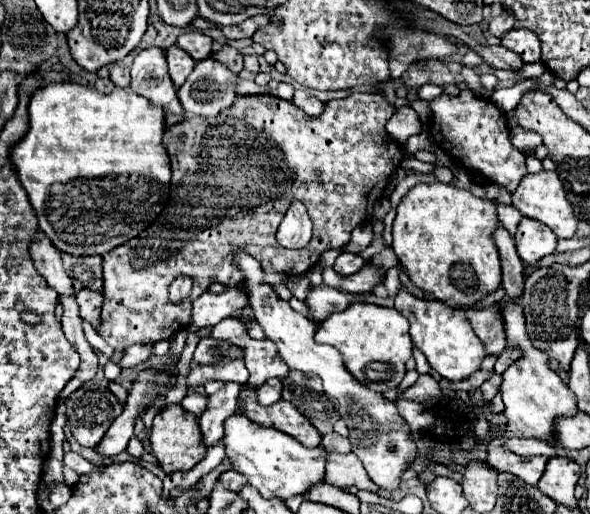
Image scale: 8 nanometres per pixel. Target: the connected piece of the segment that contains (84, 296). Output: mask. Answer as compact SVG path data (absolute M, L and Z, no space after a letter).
M81 289L81 291L77 291L75 299L81 307L81 317L87 319L93 325L93 329L97 329L97 325L99 325L99 307L103 303L103 293L91 291L91 289Z

